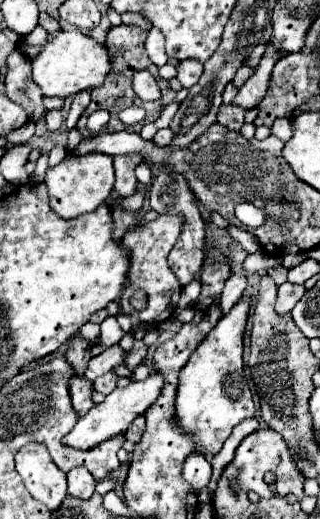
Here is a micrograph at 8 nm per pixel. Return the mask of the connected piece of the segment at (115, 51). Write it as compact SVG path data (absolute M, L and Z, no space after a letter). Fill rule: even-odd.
M116 25L116 27L110 27L108 33L106 33L106 49L108 49L108 55L110 55L110 73L104 81L104 85L92 89L92 101L88 105L86 111L96 111L96 109L108 109L110 111L110 121L106 125L106 131L122 131L122 123L118 119L118 111L130 107L130 105L144 105L148 113L152 113L154 117L160 113L160 107L162 105L168 105L174 101L174 91L170 87L164 87L168 83L162 83L162 99L158 103L142 103L134 91L132 91L132 73L134 69L146 69L146 71L152 71L152 75L160 81L160 75L158 75L158 67L146 57L146 51L144 51L144 41L146 41L146 31L138 25ZM168 89L168 91L166 91Z

